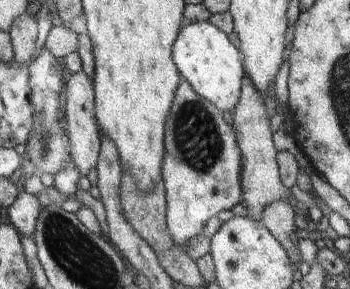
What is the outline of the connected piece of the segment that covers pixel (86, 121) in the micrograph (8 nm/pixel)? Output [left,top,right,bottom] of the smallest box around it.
[64,70,101,176]

